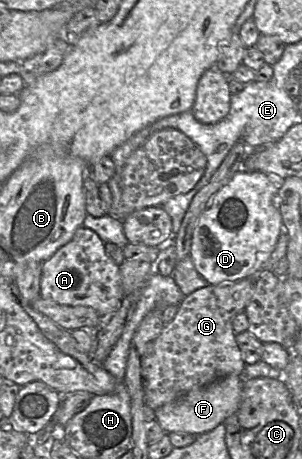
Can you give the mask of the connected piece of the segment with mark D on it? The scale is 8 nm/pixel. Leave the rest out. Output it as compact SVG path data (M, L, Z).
M241 169L212 199L192 236L189 257L209 285L222 285L252 276L275 250L283 230L277 206L280 181L261 171Z

